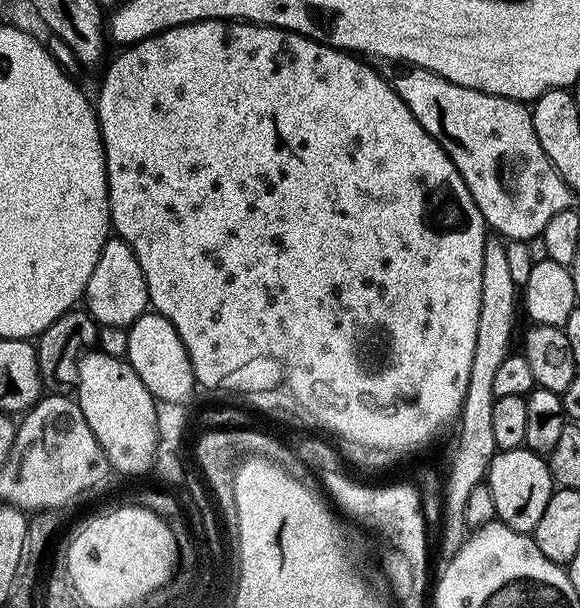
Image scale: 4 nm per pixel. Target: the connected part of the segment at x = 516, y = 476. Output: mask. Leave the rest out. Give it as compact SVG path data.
M525 446L495 451L490 460L488 483L492 490L495 517L512 530L527 534L533 533L544 515L544 506L548 506L550 496L556 491L549 463Z

